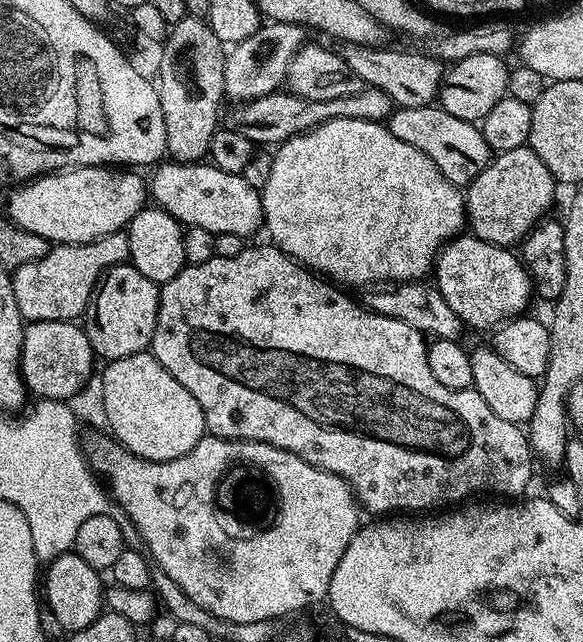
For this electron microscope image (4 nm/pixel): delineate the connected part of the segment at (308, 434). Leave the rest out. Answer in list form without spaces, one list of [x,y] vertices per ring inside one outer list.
[[[263,243],[257,248],[245,246],[242,254],[234,254],[234,258],[216,255],[210,258],[210,262],[188,264],[174,278],[170,278],[170,282],[163,284],[160,290],[158,322],[154,326],[150,355],[174,379],[182,382],[190,394],[194,394],[194,402],[202,406],[204,427],[211,435],[227,440],[266,442],[282,450],[290,450],[290,454],[298,454],[298,458],[342,477],[356,493],[357,501],[367,511],[369,508],[376,512],[372,514],[416,514],[421,510],[436,510],[439,504],[452,506],[467,501],[464,499],[475,492],[497,492],[500,498],[520,498],[527,493],[524,491],[532,480],[534,457],[528,444],[527,431],[521,425],[506,422],[506,418],[498,418],[498,414],[486,406],[482,394],[478,394],[475,388],[450,390],[450,386],[442,386],[442,382],[436,381],[428,361],[428,344],[418,329],[411,328],[397,318],[381,316],[363,303],[355,304],[344,293],[347,291],[341,290],[335,283],[321,278],[303,264],[296,263],[275,244]]]

